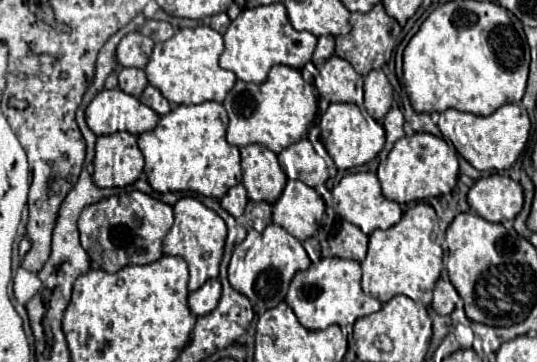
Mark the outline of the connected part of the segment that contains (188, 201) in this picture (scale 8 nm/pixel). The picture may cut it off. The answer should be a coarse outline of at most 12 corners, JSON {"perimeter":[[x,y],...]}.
{"perimeter":[[192,196],[174,204],[164,254],[190,270],[190,292],[218,276],[226,222]]}

